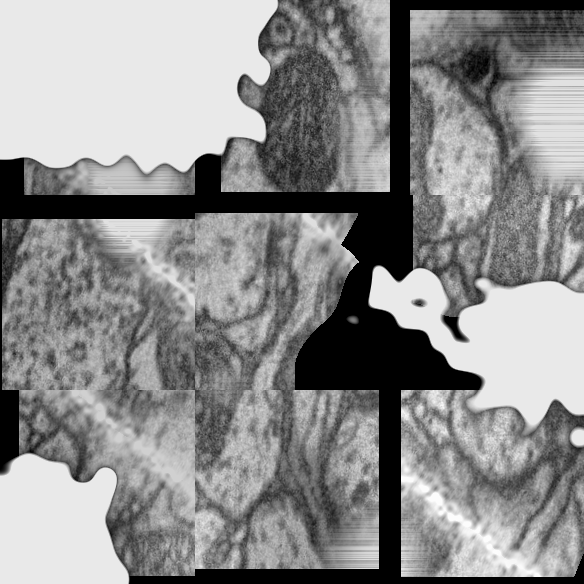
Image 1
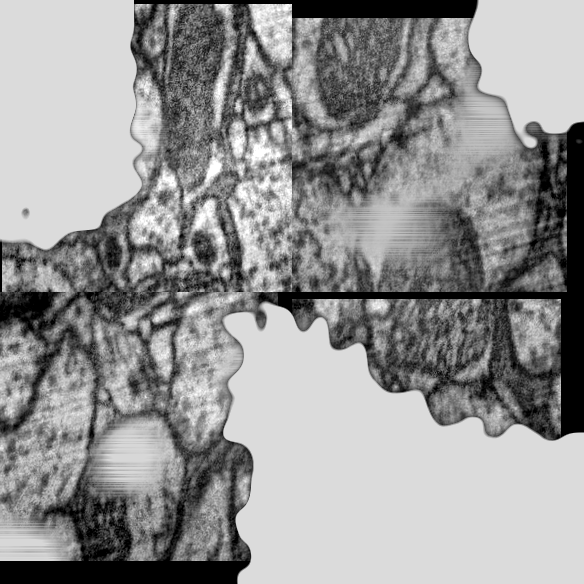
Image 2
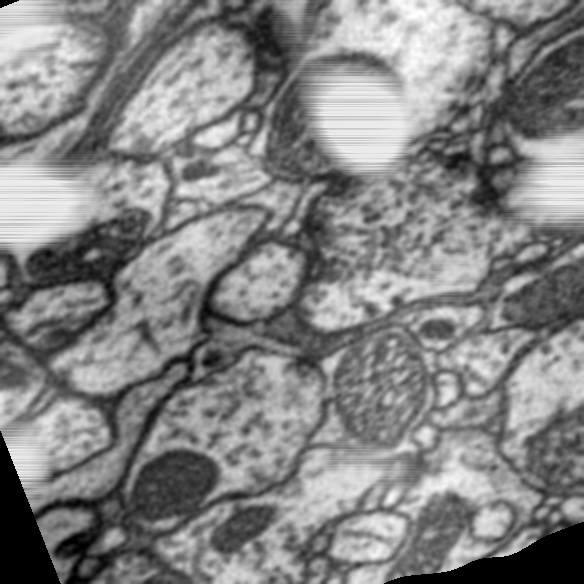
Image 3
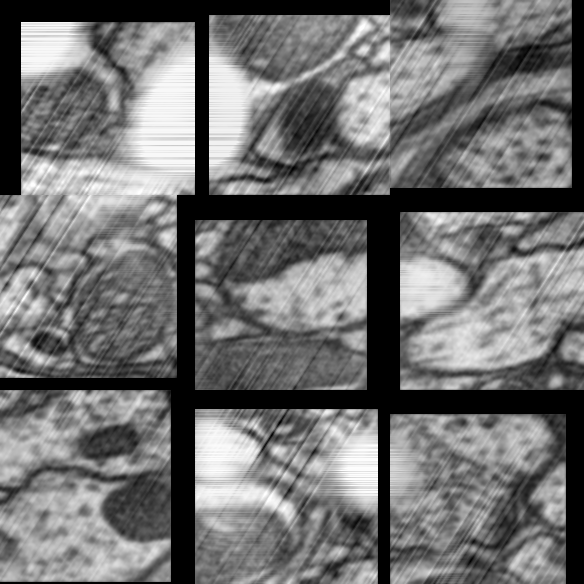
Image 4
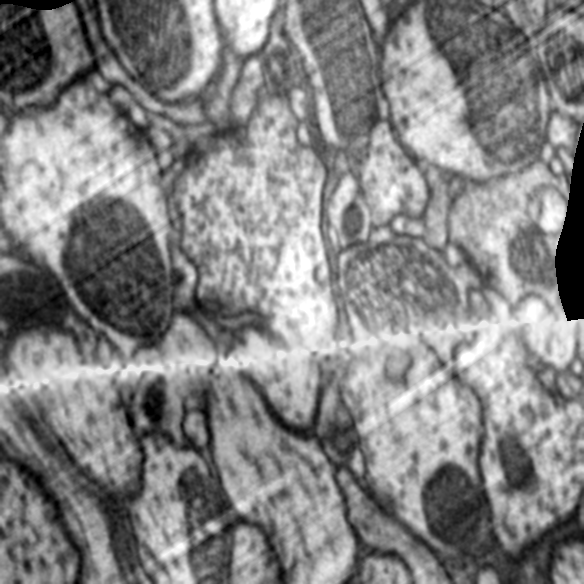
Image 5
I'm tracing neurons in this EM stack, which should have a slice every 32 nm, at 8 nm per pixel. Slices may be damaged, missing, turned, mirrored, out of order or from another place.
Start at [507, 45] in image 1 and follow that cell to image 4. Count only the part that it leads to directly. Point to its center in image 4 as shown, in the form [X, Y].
[63, 282]

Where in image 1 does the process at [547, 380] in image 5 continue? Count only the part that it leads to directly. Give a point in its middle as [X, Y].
[74, 420]

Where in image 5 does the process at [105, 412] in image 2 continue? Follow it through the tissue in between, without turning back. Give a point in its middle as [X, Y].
[196, 429]

